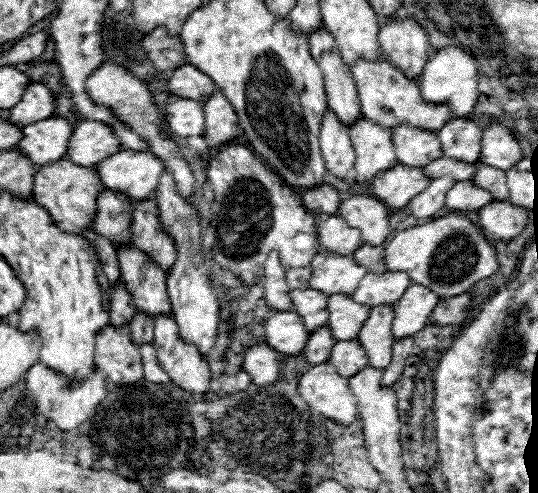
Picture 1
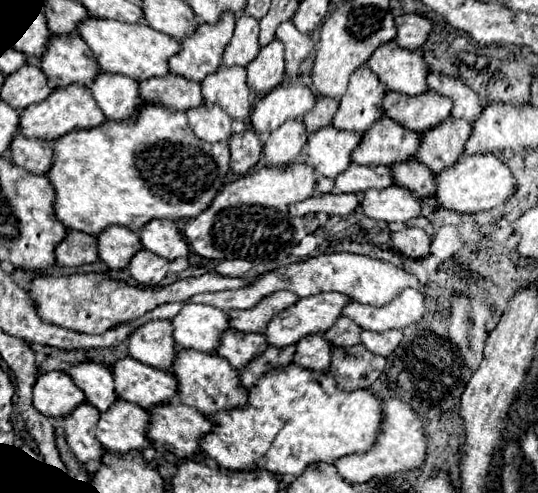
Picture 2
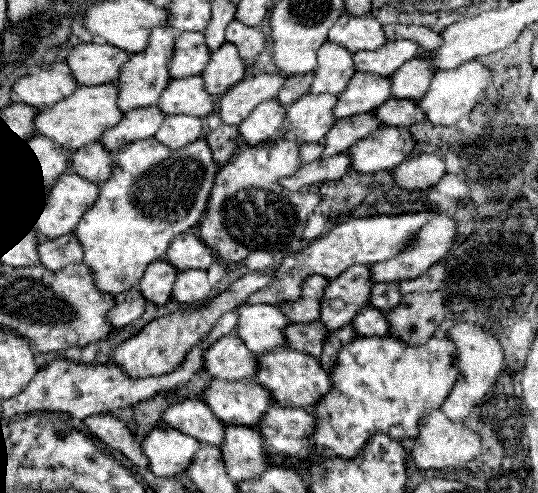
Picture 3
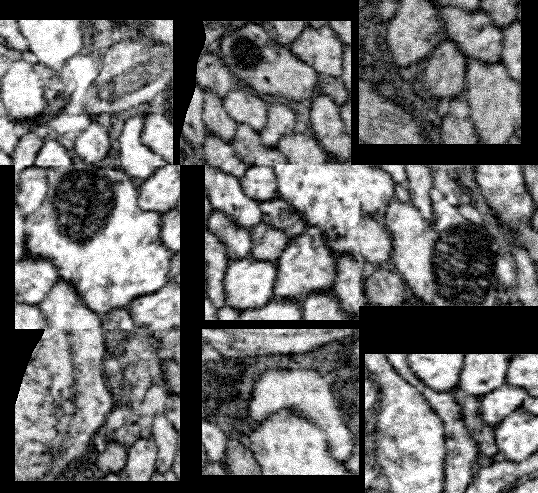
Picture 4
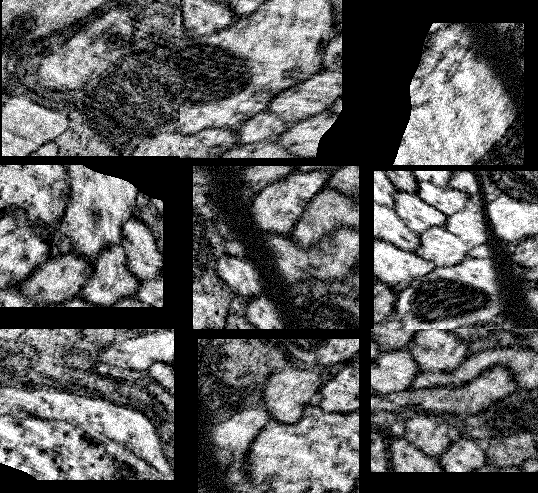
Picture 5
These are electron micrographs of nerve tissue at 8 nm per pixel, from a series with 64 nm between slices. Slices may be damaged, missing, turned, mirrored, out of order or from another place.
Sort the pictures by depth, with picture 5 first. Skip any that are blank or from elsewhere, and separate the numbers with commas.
5, 1, 3, 2, 4

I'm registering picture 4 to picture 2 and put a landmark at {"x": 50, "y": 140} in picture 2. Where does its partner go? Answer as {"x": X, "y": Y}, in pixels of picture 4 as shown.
{"x": 95, "y": 323}

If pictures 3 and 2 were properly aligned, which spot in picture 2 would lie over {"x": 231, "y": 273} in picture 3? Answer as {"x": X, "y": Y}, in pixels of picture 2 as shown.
{"x": 191, "y": 269}

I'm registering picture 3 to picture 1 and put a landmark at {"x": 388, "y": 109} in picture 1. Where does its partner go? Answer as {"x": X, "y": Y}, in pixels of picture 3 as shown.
{"x": 145, "y": 77}

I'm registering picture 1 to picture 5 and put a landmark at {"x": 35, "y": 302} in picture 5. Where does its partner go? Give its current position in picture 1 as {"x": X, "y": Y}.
{"x": 37, "y": 169}

